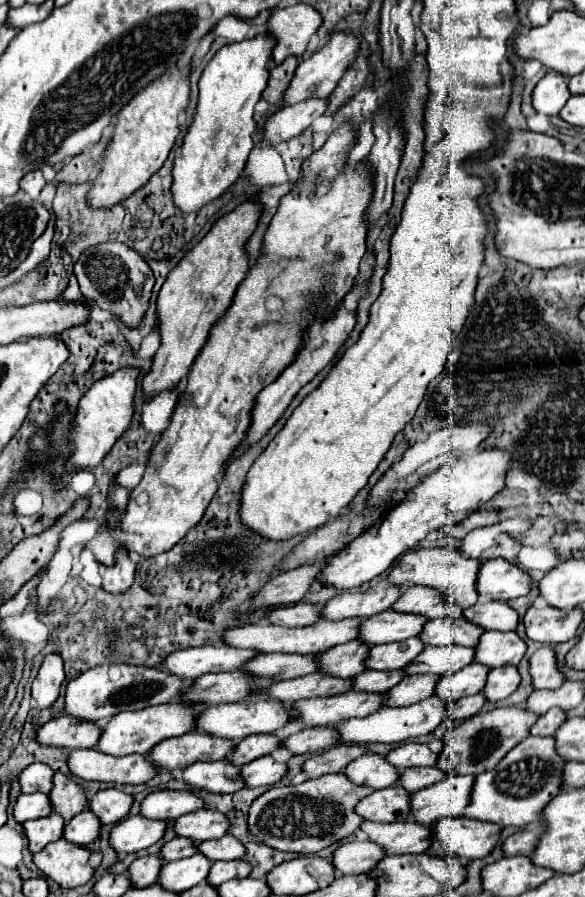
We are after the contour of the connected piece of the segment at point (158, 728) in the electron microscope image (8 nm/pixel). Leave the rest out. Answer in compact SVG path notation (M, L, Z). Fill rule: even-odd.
M167 702L161 706L151 706L145 710L123 712L113 716L103 728L95 750L111 756L129 756L129 754L147 754L155 744L165 738L187 734L195 726L197 714L185 702Z

